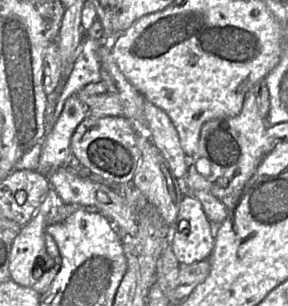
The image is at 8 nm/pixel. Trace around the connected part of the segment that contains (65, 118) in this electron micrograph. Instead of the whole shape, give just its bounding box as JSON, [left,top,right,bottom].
[38,94,88,176]

